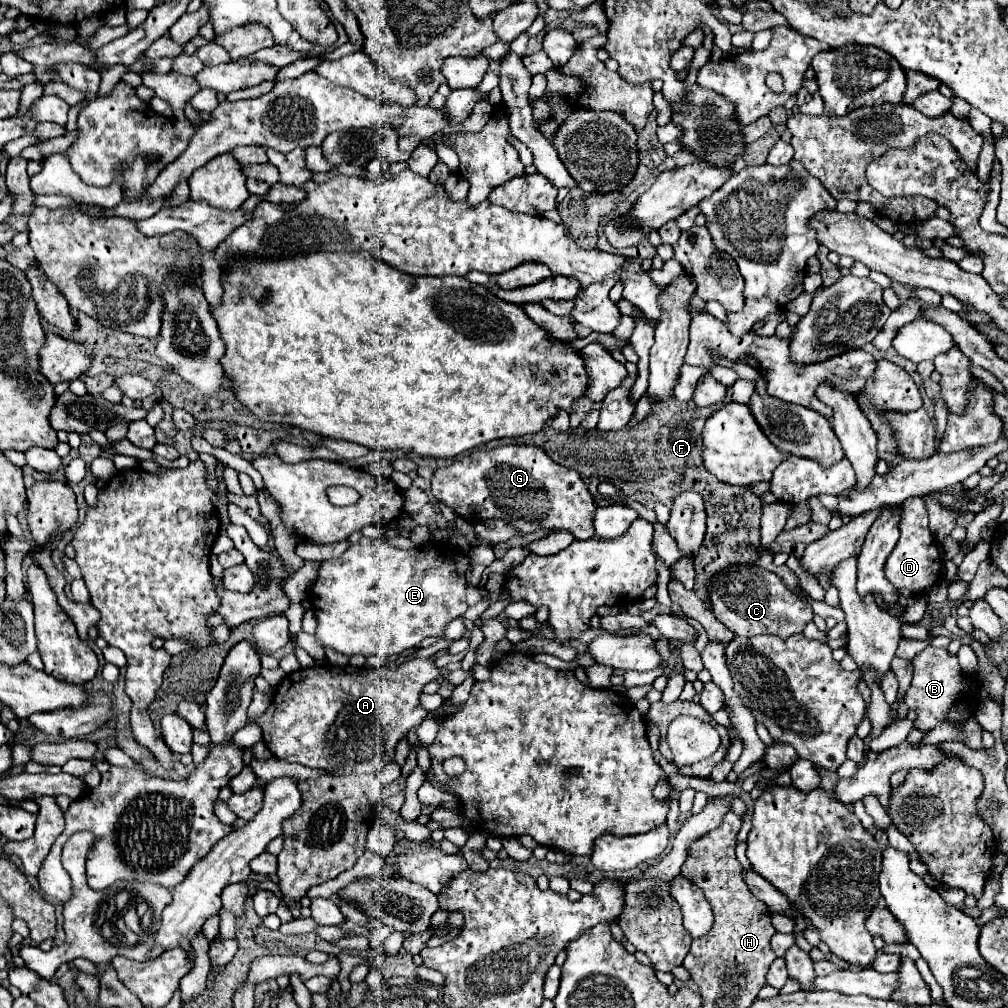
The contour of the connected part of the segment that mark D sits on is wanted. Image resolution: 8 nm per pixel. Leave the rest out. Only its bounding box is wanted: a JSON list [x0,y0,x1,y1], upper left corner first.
[886,496,942,594]

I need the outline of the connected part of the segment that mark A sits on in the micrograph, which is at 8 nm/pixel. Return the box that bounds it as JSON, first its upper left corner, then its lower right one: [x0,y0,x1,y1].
[260,658,440,776]

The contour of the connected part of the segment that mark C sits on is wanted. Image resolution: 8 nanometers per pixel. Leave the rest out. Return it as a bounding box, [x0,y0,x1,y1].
[708,564,814,638]

